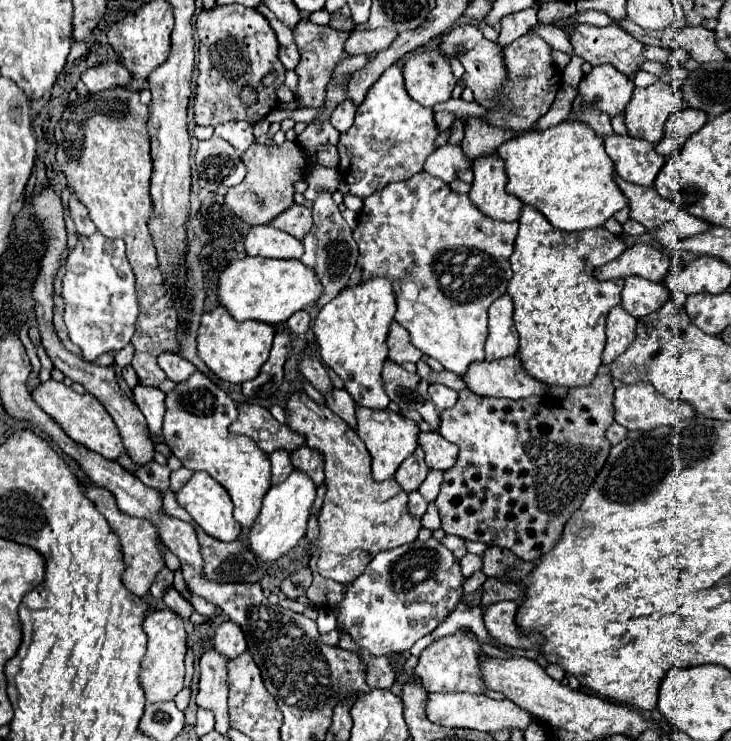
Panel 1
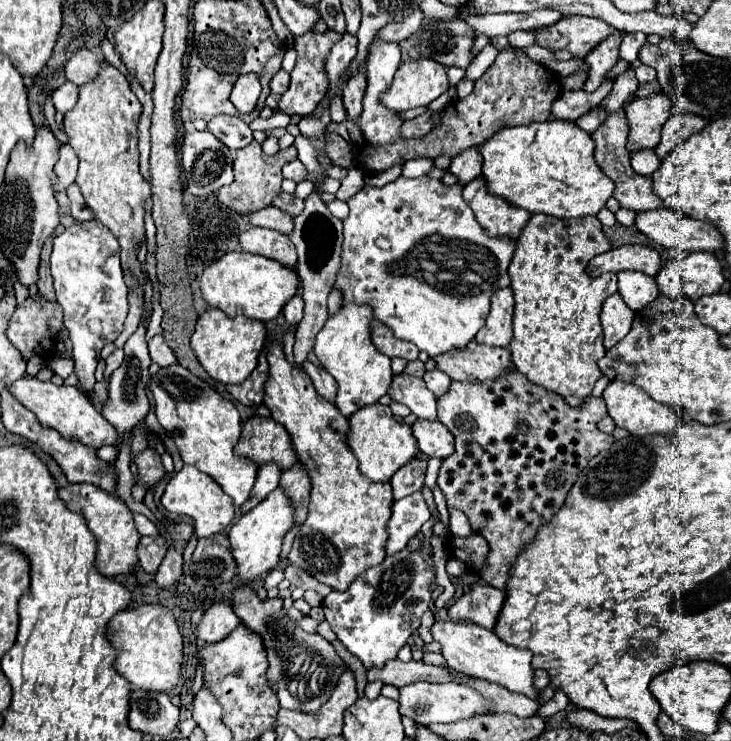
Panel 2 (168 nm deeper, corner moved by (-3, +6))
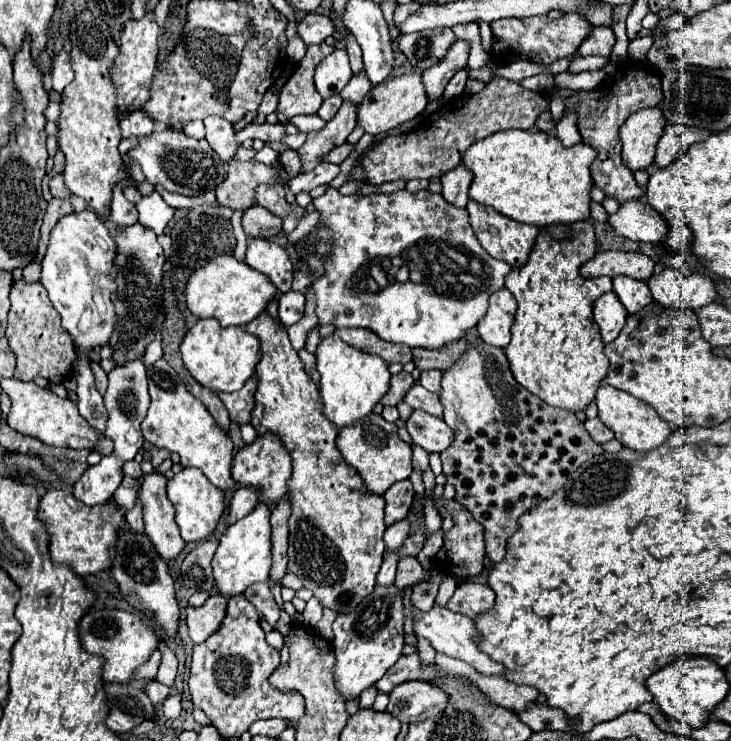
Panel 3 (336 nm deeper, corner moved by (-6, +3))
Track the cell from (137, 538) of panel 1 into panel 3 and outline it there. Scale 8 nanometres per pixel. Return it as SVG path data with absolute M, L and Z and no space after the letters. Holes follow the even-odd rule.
M48 489L38 505L38 519L50 533L50 559L56 565L68 565L78 575L92 575L98 571L108 571L114 559L116 529L124 525L124 513L112 505L82 505L72 493L64 489Z

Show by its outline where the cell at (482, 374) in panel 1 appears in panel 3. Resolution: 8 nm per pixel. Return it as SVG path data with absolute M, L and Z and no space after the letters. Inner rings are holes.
M456 341L444 345L444 349L412 349L414 365L418 369L448 369L466 349L466 341Z

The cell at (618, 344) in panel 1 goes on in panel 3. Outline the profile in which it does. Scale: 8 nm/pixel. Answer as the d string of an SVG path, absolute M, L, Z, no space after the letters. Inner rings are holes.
M612 291L600 295L594 301L594 321L600 327L600 335L604 343L610 343L614 341L614 337L618 337L622 323L626 323L626 317L628 313L622 309L622 303Z

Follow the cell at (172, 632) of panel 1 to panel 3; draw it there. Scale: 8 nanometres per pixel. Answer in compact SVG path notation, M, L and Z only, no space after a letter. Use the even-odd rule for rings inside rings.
M90 609L78 623L78 635L86 653L104 657L102 679L108 683L130 681L130 673L134 673L134 669L146 661L150 649L156 649L158 645L158 635L154 629L146 627L136 613L120 609Z

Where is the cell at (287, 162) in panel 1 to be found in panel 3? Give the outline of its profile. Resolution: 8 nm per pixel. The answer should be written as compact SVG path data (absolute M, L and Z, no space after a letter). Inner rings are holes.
M230 161L230 167L226 171L224 181L216 187L216 199L220 205L230 209L244 211L246 207L252 207L256 203L254 189L256 185L276 185L280 183L276 179L280 161L274 165L264 165L258 161Z

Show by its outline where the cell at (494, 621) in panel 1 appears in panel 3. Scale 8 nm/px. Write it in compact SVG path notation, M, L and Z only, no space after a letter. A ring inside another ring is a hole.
M464 581L456 587L456 591L450 597L450 601L446 603L446 607L454 613L462 613L462 615L468 615L470 619L474 619L478 613L492 609L494 599L496 599L496 595L492 593L492 589L488 585Z

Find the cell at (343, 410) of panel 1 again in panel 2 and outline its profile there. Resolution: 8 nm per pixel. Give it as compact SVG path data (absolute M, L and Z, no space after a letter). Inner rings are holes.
M305 362L305 364L303 364L303 370L311 376L315 390L317 390L327 402L335 404L335 398L337 398L337 382L335 382L323 368L319 368L319 366L311 364L311 362Z

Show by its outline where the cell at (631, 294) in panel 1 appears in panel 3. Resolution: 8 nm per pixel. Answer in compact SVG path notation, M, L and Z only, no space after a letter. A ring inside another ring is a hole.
M618 275L612 279L614 285L614 293L618 295L620 303L624 305L624 309L628 313L638 313L642 311L648 303L652 303L652 297L648 293L646 283L626 277L626 275Z

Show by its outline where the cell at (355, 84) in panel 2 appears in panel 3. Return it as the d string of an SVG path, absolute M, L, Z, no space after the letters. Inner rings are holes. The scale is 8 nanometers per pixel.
M342 105L336 113L334 119L330 119L324 129L308 133L306 143L298 149L300 161L302 161L302 171L308 173L312 171L324 155L328 155L334 147L342 145L346 137L352 133L356 127L356 105Z

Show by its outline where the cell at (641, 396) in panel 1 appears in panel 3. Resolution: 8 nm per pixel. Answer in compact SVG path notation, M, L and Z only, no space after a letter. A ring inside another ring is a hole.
M602 385L596 393L596 405L598 405L598 419L610 431L614 431L614 437L624 447L630 447L636 451L648 451L662 445L662 441L666 441L666 437L670 435L668 423L662 421L650 407L642 405L642 401L636 401L636 397L632 397L630 393L624 393L610 385Z

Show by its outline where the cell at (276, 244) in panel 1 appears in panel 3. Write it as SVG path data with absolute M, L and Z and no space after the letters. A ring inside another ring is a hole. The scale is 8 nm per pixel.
M250 239L246 251L246 263L258 273L266 275L280 293L290 291L294 265L280 245L268 239Z

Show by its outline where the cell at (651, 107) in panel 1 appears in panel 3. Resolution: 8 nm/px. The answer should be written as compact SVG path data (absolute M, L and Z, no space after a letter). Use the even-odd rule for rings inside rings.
M658 107L640 109L626 119L626 125L620 127L622 141L622 161L630 171L652 169L656 143L662 137L666 119Z

